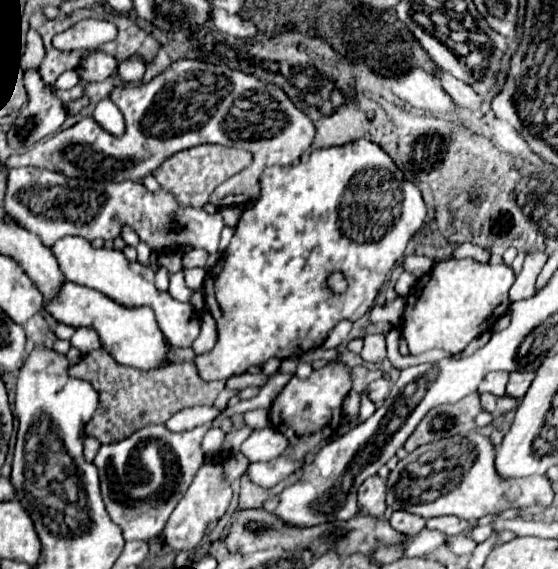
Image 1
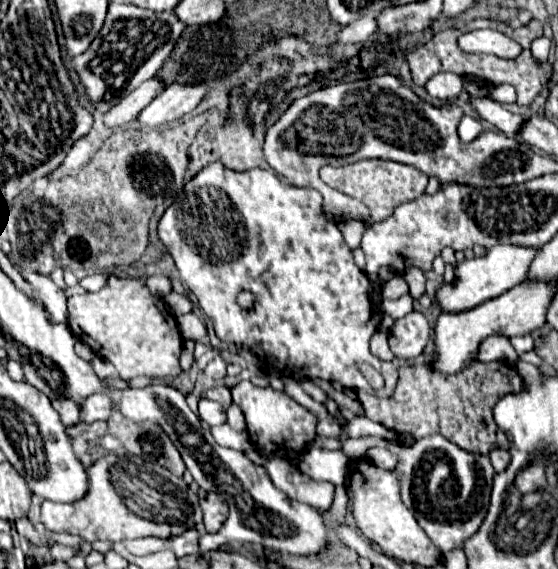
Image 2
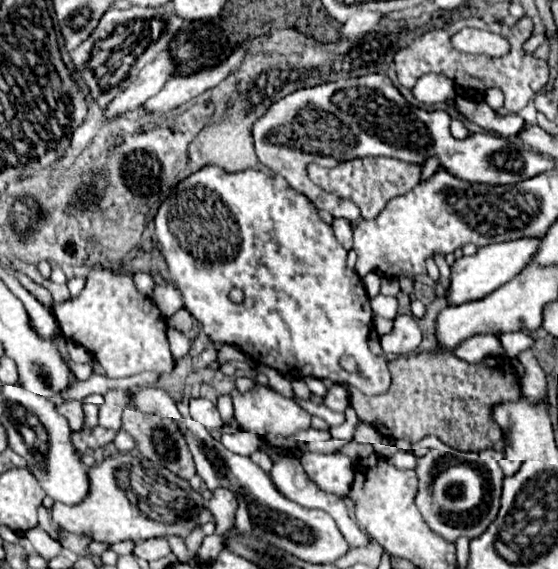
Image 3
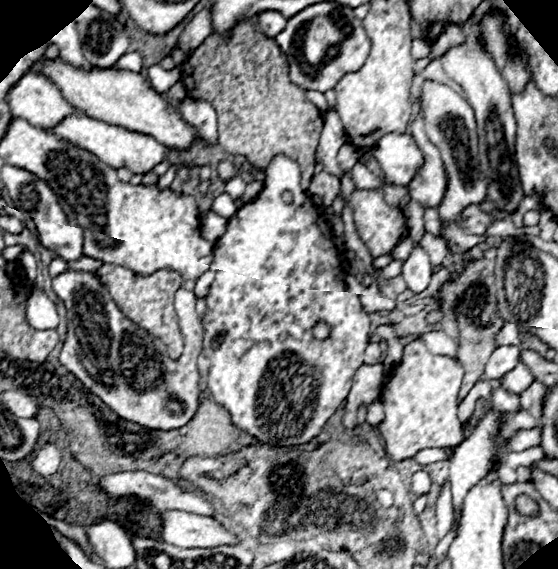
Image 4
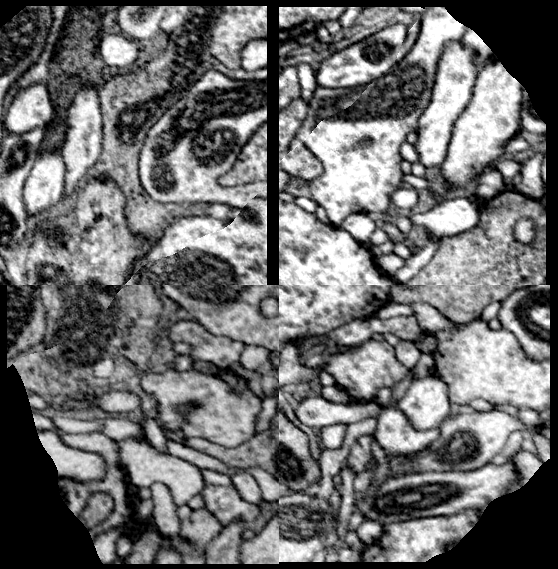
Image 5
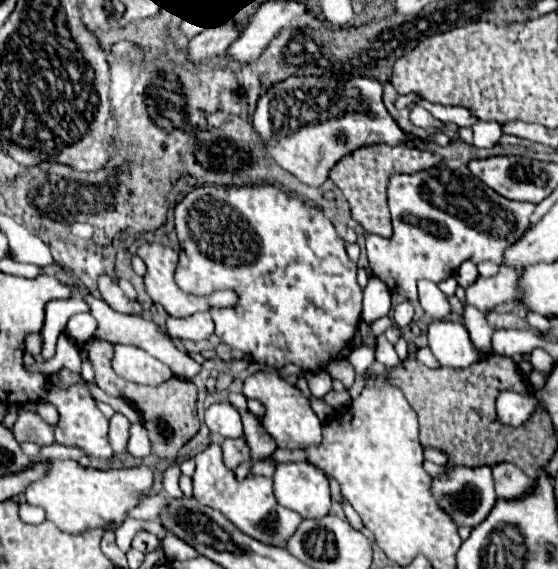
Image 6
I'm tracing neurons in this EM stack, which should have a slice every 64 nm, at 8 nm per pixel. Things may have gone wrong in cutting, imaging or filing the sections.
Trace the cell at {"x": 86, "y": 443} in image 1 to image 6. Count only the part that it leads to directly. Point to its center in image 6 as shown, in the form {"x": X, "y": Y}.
{"x": 510, "y": 482}

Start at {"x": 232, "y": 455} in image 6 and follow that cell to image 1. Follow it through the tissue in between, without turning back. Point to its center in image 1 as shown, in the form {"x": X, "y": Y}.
{"x": 370, "y": 496}

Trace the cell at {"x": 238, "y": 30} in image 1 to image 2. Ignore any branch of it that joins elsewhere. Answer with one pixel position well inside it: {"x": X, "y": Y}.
{"x": 356, "y": 32}

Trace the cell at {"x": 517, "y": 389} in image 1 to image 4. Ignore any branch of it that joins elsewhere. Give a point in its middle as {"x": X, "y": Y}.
{"x": 530, "y": 398}

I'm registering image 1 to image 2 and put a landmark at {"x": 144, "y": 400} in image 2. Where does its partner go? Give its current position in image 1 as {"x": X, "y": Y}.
{"x": 442, "y": 377}

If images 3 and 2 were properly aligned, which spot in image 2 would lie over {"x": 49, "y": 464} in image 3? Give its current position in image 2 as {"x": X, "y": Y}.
{"x": 40, "y": 462}

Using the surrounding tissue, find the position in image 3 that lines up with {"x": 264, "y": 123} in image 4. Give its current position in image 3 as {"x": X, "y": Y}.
{"x": 420, "y": 392}

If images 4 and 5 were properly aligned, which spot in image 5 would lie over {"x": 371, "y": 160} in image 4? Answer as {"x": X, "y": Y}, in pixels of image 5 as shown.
{"x": 425, "y": 367}

